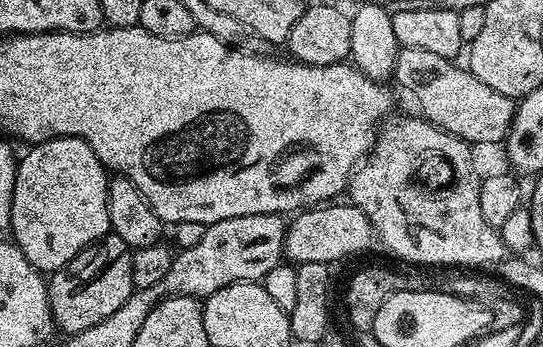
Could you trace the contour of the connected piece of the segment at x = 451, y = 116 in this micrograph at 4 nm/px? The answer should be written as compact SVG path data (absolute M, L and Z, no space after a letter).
M466 68L439 69L429 74L424 81L416 83L415 101L419 104L418 112L431 124L475 147L506 142L517 108L512 98L485 87Z

